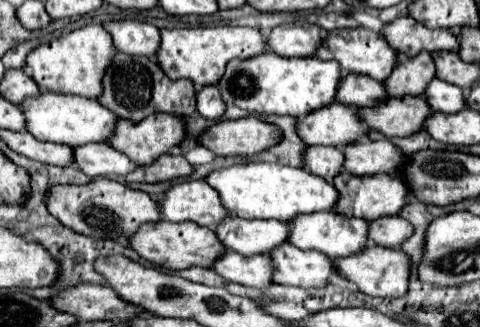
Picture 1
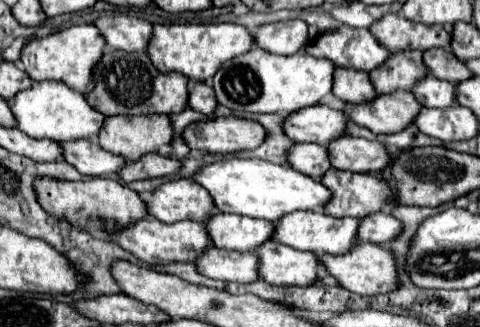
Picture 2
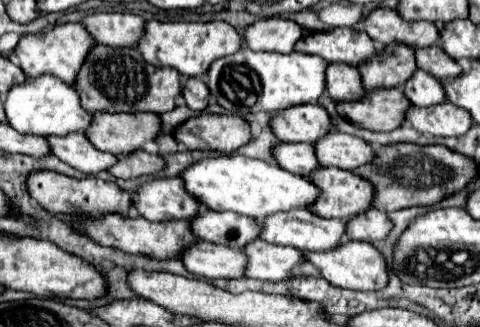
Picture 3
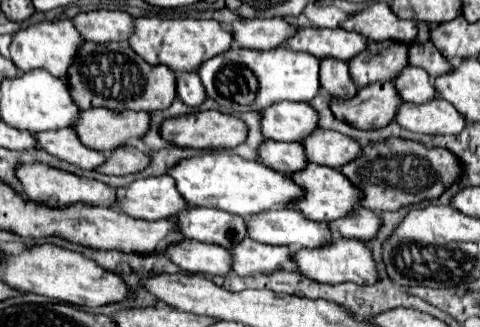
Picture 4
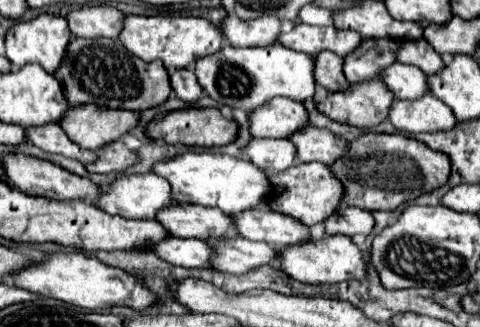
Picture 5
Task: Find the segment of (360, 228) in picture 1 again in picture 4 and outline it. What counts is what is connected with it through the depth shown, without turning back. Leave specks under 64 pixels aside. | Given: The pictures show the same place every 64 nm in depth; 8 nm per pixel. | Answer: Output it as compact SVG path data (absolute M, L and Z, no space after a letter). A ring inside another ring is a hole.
M282 208L262 212L246 220L248 236L264 242L288 248L322 248L330 242L332 232L326 222L308 220L300 210Z

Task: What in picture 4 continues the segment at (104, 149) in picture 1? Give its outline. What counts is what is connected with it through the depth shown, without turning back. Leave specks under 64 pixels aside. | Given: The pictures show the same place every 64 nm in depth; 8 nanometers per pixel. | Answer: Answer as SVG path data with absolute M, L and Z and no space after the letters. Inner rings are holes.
M72 128L62 130L50 130L50 132L38 132L36 140L40 148L44 148L48 154L66 160L82 170L96 170L108 156L98 150L90 150L84 144L80 144L80 138Z

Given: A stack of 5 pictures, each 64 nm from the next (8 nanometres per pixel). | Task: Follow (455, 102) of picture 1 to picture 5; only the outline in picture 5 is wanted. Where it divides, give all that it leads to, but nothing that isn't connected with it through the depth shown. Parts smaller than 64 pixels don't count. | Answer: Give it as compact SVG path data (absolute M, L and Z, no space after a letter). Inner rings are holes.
M400 62L386 68L380 78L400 100L418 100L428 92L426 74L420 72L420 68L412 68Z

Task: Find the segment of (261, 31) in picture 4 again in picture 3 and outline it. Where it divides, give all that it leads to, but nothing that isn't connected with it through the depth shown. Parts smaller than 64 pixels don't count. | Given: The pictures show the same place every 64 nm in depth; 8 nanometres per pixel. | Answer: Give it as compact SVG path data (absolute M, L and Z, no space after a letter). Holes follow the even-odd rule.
M268 18L262 22L254 22L244 32L244 42L252 50L264 52L294 52L296 40L304 36L304 28L294 20Z

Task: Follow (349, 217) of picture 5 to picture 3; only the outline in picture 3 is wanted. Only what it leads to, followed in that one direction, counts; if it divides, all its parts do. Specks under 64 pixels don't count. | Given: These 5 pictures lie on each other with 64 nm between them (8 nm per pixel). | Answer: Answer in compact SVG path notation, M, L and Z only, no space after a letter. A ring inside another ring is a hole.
M370 208L368 212L354 216L348 224L346 236L350 240L362 240L362 242L380 242L388 232L392 230L392 220L388 220L384 210Z

